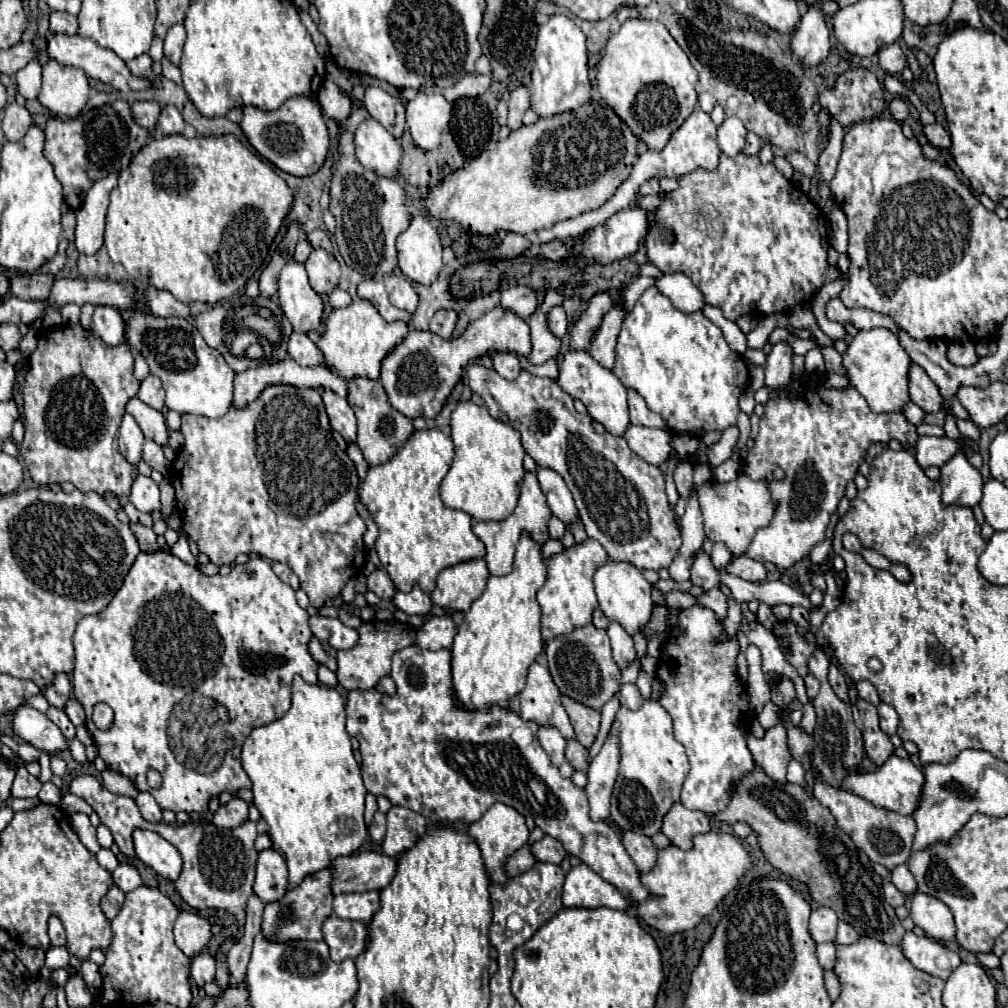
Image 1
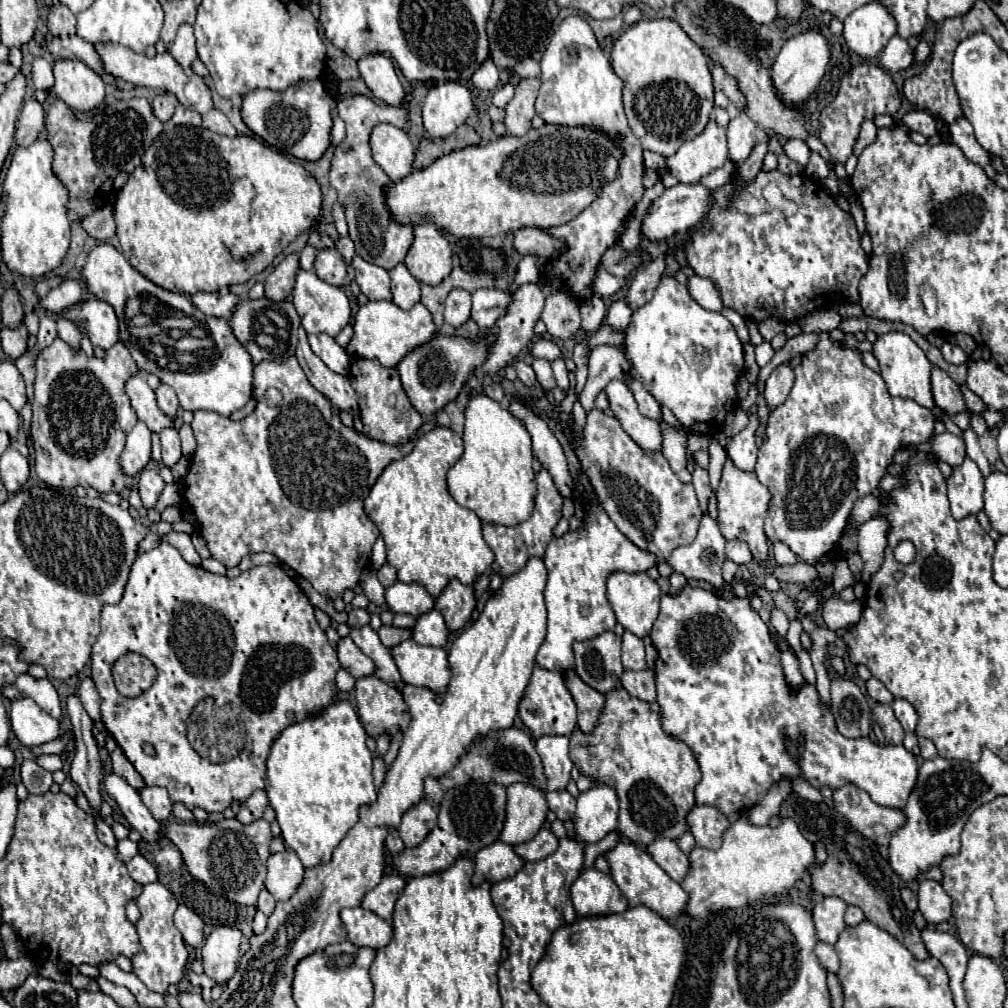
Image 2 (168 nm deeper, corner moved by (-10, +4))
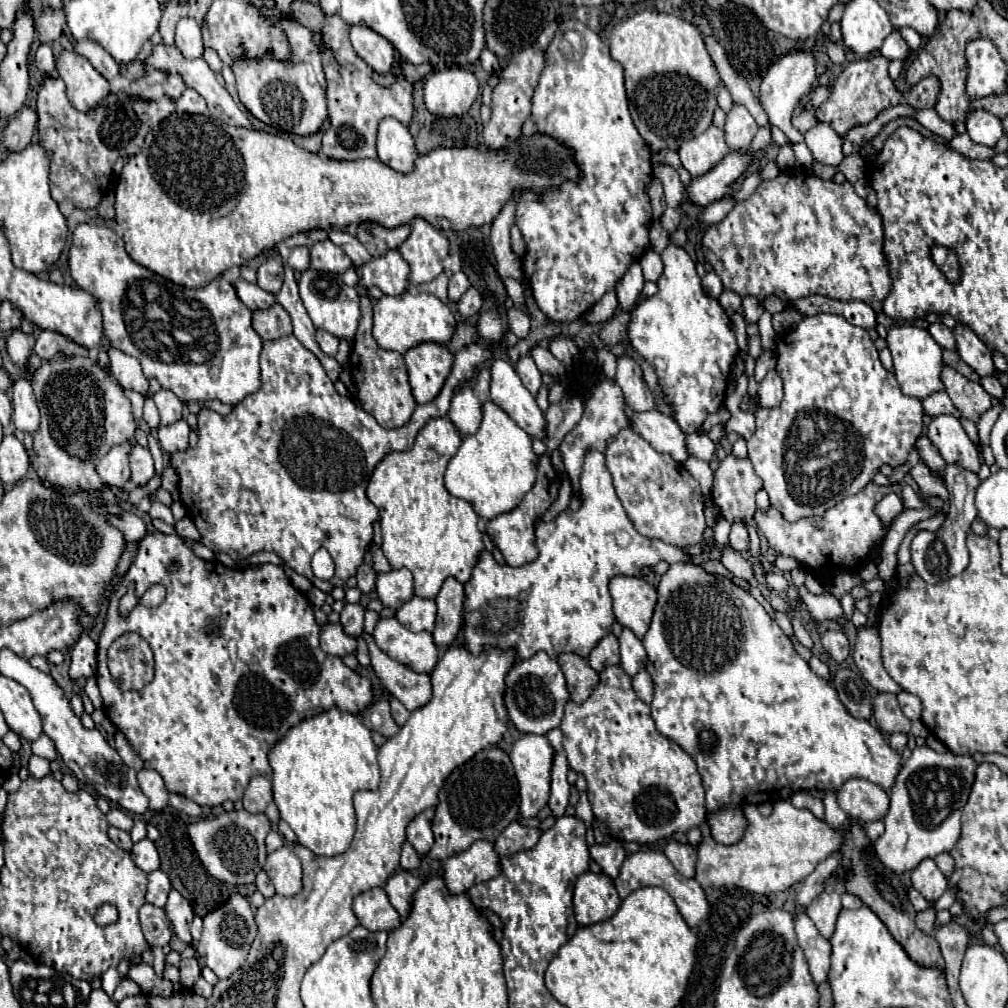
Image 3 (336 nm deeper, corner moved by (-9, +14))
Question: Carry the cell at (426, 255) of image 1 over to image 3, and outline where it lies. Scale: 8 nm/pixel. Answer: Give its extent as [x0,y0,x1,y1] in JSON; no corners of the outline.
[399,219,449,285]

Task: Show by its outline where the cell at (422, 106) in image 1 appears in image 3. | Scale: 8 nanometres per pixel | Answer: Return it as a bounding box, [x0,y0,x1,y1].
[423,67,479,115]

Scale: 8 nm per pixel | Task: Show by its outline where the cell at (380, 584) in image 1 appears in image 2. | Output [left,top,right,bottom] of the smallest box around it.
[378,565,396,587]

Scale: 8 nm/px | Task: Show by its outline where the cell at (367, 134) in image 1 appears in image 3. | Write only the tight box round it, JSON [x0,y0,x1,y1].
[377,117,417,173]

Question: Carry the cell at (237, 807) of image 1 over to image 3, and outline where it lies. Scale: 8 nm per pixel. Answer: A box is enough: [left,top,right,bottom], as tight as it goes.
[243,777,273,813]

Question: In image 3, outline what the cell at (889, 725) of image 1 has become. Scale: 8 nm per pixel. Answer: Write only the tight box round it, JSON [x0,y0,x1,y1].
[897,691,921,721]

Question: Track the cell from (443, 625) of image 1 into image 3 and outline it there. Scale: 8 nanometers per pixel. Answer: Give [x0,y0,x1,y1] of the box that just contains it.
[395,595,437,633]

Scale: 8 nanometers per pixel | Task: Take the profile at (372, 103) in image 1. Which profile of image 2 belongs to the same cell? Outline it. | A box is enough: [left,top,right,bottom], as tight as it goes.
[358,53,404,105]

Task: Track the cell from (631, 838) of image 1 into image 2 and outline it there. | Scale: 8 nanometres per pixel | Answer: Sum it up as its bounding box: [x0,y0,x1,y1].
[648,839,688,881]

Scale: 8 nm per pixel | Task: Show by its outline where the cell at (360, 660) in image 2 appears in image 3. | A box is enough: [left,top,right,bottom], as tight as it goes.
[321,623,357,657]

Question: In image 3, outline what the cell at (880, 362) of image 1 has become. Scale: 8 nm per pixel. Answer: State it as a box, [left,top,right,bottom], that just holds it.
[887,325,943,399]

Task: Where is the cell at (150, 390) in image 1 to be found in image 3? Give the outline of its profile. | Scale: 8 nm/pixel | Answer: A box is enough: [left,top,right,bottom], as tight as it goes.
[153,389,183,425]

